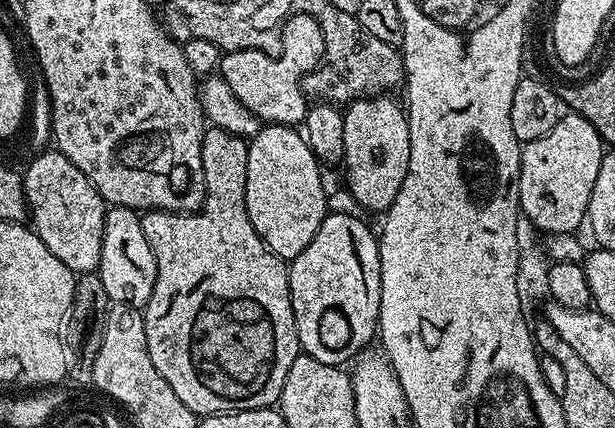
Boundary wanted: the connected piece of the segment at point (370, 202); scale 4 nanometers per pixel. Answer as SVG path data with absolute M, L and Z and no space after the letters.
M383 93L365 99L355 99L342 111L344 121L343 160L346 165L346 183L350 186L350 195L366 211L384 213L396 201L400 185L408 173L410 156L410 121L408 111L401 102L398 103L389 94Z

